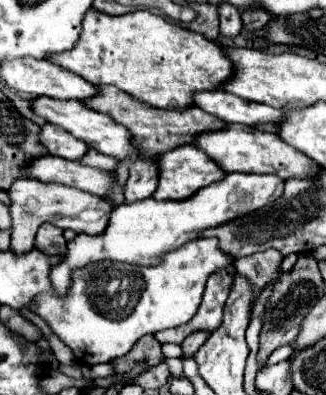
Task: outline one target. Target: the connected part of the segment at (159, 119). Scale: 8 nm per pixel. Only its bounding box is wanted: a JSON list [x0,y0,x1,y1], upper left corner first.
[82,86,224,156]

